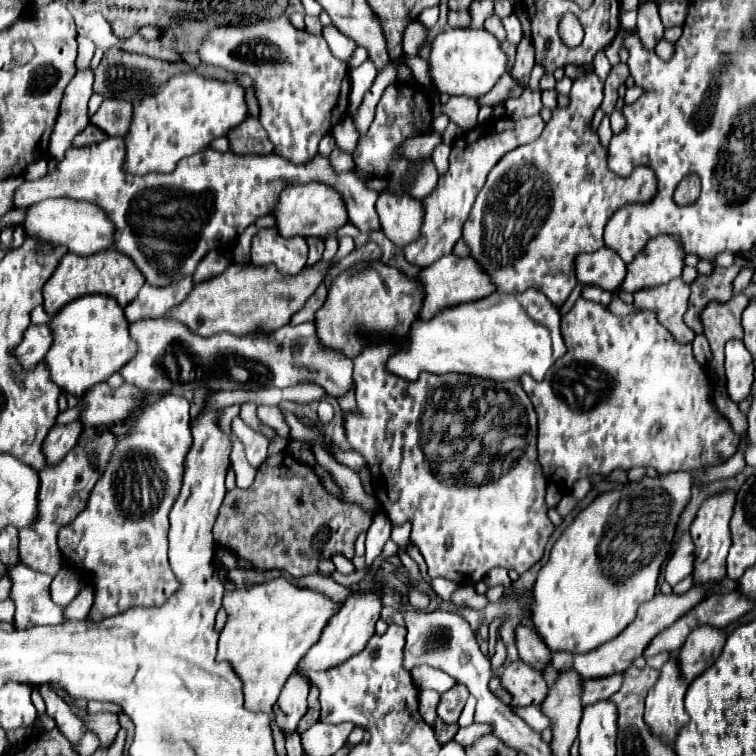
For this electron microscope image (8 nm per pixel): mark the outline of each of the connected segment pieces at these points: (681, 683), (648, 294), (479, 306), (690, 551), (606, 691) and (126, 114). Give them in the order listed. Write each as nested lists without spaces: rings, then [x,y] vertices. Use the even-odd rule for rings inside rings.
[[[674,656],[662,666],[658,682],[650,688],[646,696],[646,714],[644,720],[650,730],[666,740],[674,740],[678,730],[688,722],[684,712],[684,694],[688,682],[682,672],[678,672],[678,664],[674,664]]]
[[[674,278],[668,284],[634,292],[634,306],[642,310],[652,310],[658,322],[680,344],[692,344],[694,332],[682,322],[682,316],[688,308],[688,298],[690,298],[688,284],[682,278]]]
[[[526,290],[524,294],[494,292],[488,298],[476,302],[444,308],[430,320],[416,320],[406,336],[384,338],[384,342],[392,342],[396,346],[394,354],[386,362],[386,370],[408,382],[418,380],[422,372],[430,374],[454,372],[492,380],[518,380],[522,374],[530,374],[534,380],[544,380],[546,370],[550,370],[550,366],[566,354],[566,346],[558,328],[558,312],[560,308],[554,306],[550,300],[546,300],[546,296],[542,296],[536,290]]]
[[[684,532],[678,540],[678,546],[672,550],[666,568],[664,568],[664,580],[674,586],[680,580],[684,580],[686,576],[692,574],[694,570],[694,560],[696,560],[696,550],[694,550],[694,542],[690,538],[688,532]]]
[[[622,674],[610,676],[610,678],[596,678],[596,680],[584,680],[582,682],[582,706],[596,704],[600,700],[608,700],[614,692],[618,692],[622,684]]]
[[[104,100],[96,114],[90,116],[90,124],[102,128],[108,136],[124,136],[130,128],[132,104],[126,100]]]

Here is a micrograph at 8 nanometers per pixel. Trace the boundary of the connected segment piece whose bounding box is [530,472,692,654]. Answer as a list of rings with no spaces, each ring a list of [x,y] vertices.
[[[672,472],[658,478],[648,478],[644,484],[628,484],[624,494],[598,496],[556,540],[548,562],[538,572],[532,588],[530,620],[536,634],[550,652],[586,654],[616,638],[634,618],[642,602],[656,594],[660,566],[670,552],[678,516],[690,498],[692,476],[688,472]]]

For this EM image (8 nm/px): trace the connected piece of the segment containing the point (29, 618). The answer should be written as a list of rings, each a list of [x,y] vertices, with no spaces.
[[[22,564],[8,570],[8,576],[12,580],[10,598],[16,606],[16,628],[32,628],[32,626],[52,626],[62,622],[64,608],[52,604],[48,600],[48,594],[42,594],[42,588],[48,588],[48,582],[44,584],[44,574],[34,572],[32,568],[26,568]]]

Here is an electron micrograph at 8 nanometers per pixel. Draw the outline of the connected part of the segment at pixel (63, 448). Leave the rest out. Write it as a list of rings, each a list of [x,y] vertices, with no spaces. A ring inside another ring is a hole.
[[[70,422],[70,424],[56,424],[50,434],[46,436],[44,442],[44,454],[50,466],[58,464],[76,444],[80,432],[84,430],[84,426],[80,422]]]

